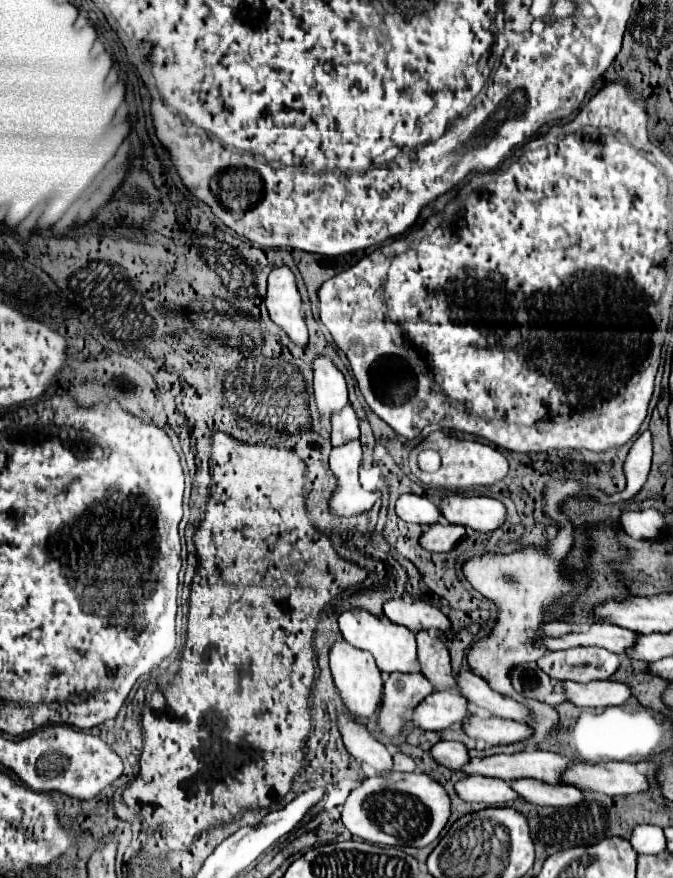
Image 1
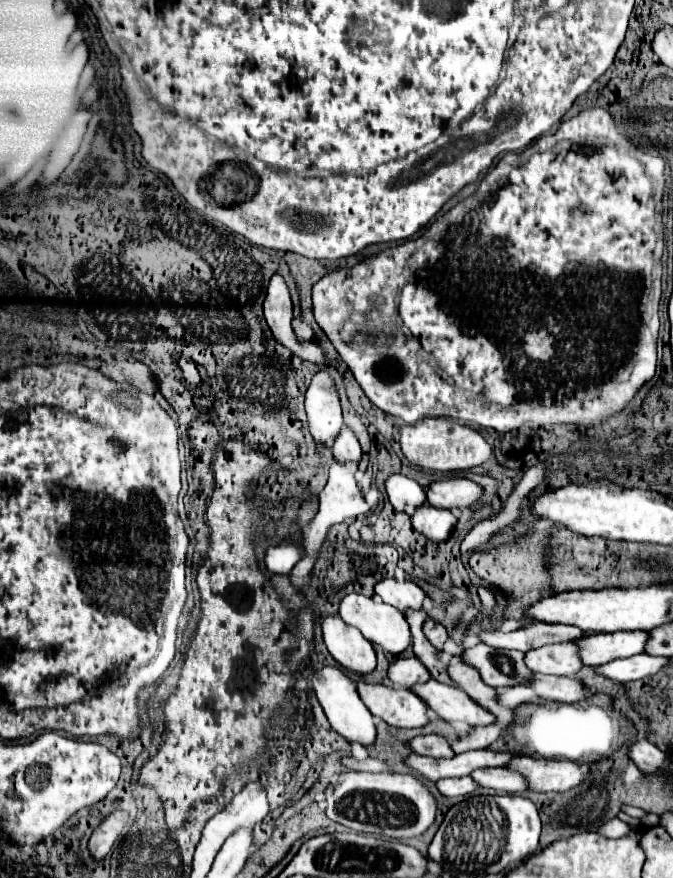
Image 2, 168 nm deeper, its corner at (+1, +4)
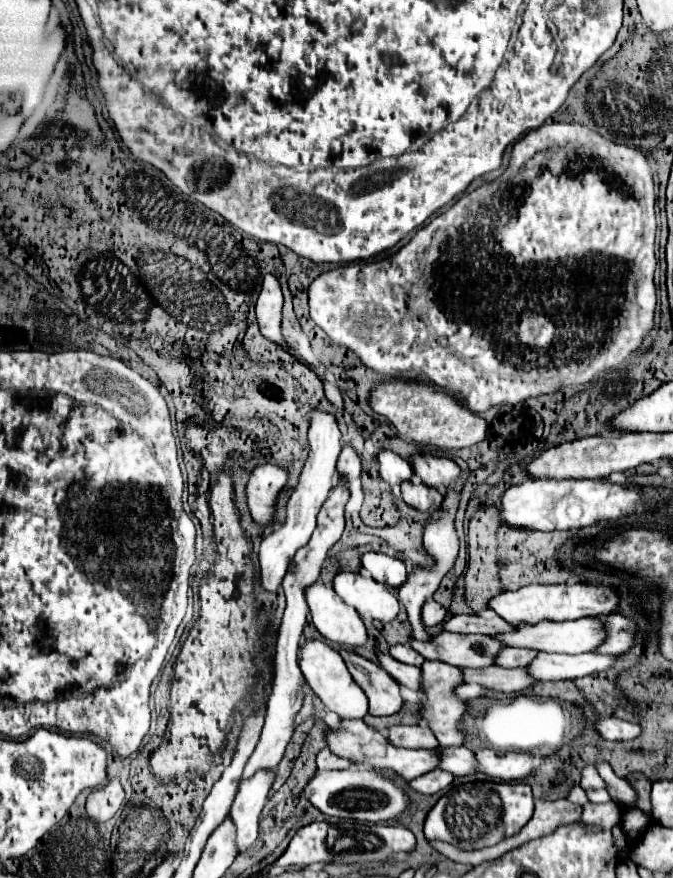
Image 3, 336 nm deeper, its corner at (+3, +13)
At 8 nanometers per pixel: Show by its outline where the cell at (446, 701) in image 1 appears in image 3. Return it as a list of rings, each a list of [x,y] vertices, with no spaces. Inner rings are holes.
[[[341,651],[341,657],[357,685],[365,691],[371,715],[395,715],[403,709],[405,701],[401,697],[399,683],[381,665],[367,661],[351,651]]]

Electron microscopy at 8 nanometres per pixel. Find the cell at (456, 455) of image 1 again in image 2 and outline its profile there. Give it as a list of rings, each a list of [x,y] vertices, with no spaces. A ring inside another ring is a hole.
[[[423,418],[417,424],[401,426],[399,436],[401,436],[399,438],[401,450],[407,456],[407,460],[425,470],[439,470],[439,472],[469,470],[473,466],[483,464],[493,454],[493,448],[487,444],[481,432],[463,426],[459,422],[453,422],[451,418]]]

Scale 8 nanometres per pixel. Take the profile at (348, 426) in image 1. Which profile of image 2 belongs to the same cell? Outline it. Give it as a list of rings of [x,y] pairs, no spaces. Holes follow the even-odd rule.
[[[347,426],[339,432],[333,444],[333,458],[337,462],[359,462],[361,460],[361,446]]]

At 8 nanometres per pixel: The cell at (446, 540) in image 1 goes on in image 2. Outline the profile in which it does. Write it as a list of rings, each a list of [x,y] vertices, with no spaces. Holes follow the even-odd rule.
[[[421,504],[417,512],[411,516],[411,524],[417,532],[425,534],[433,542],[447,540],[453,526],[457,524],[457,518],[445,510],[445,508],[433,508],[431,504]]]

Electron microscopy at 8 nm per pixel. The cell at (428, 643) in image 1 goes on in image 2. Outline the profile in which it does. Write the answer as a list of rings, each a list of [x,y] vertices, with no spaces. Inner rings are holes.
[[[431,618],[425,622],[423,632],[425,632],[425,636],[429,638],[429,642],[431,642],[435,648],[443,648],[445,640],[449,638],[449,636],[447,636],[445,626],[443,626],[443,624],[439,624],[439,622],[435,622],[435,620],[431,620]]]

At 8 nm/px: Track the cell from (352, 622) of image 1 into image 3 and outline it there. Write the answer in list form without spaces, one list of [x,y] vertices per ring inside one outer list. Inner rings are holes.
[[[339,573],[333,579],[335,593],[351,605],[359,615],[367,615],[373,621],[393,623],[399,615],[399,601],[383,583],[375,583],[371,577],[357,573]]]

